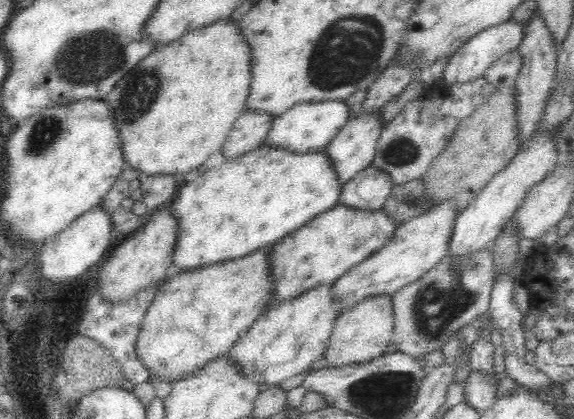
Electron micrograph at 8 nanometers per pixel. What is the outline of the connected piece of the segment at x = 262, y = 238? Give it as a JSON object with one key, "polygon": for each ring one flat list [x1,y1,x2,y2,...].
{"polygon":[[259,145,243,155,227,158,221,166,208,168,188,184,181,185,172,203,175,219,181,222,181,236,172,263,181,270,214,264,235,256,247,255,257,248,275,244,285,235,303,227,316,215,339,204,343,184,333,160,324,149,297,152,285,147]]}

